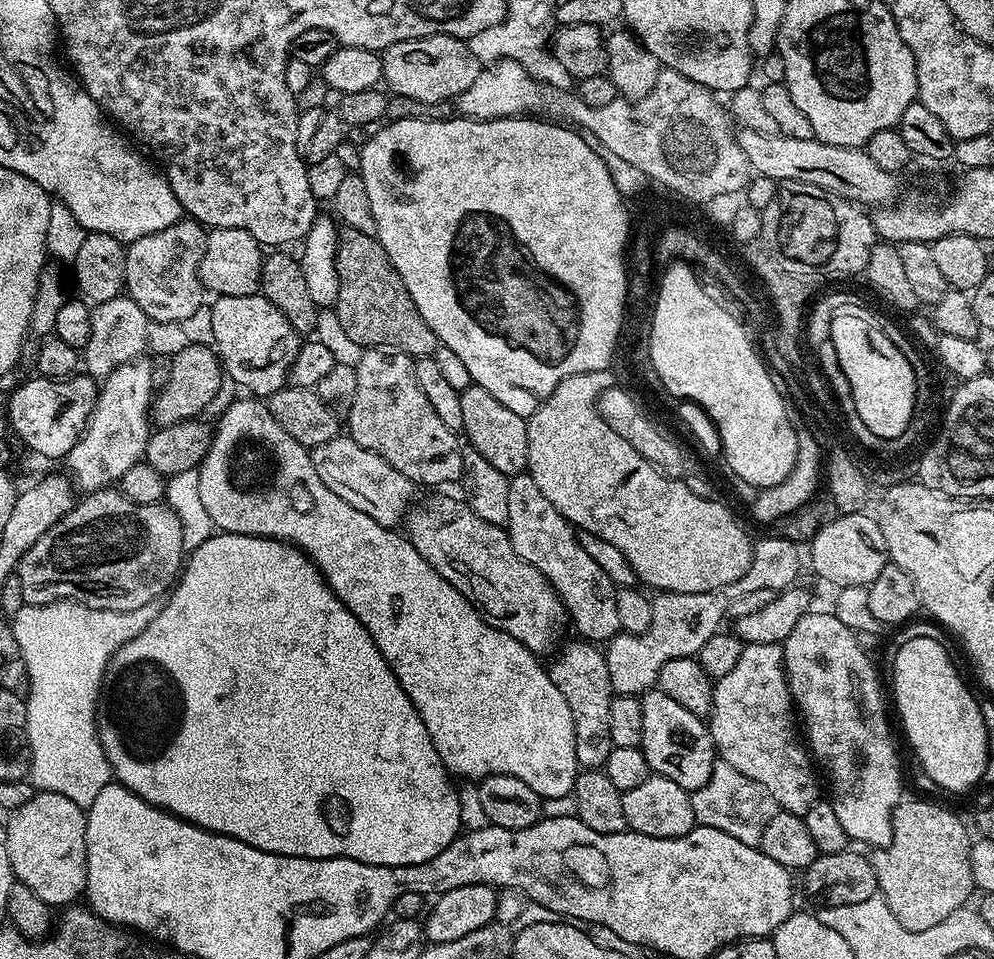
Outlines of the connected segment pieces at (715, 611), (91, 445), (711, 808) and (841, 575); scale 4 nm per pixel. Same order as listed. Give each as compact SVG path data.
M768 534L765 540L756 540L752 550L752 565L750 570L738 582L730 582L730 586L722 586L713 592L695 592L686 594L685 592L660 592L652 600L652 621L645 632L626 632L619 634L607 641L604 657L606 666L610 672L610 682L613 693L621 696L640 696L649 691L659 681L662 666L674 658L695 657L702 650L702 646L715 634L721 631L723 620L728 616L728 607L734 598L741 594L750 594L750 590L770 590L773 594L784 591L785 588L797 583L796 575L800 572L800 552L797 545L789 540L782 539L781 536Z
M141 358L126 362L109 376L103 377L92 416L88 419L86 430L72 447L67 461L71 482L81 493L98 492L115 485L126 474L126 470L144 460L150 435L150 409L154 399L151 369L151 363Z
M717 759L714 770L710 770L706 786L691 793L691 797L697 825L722 830L722 834L730 834L730 838L738 838L738 842L746 842L746 846L759 845L766 822L778 811L774 798L770 798L765 788L721 759Z
M864 512L837 515L834 522L822 526L818 534L810 541L812 548L812 568L828 584L836 584L840 588L846 586L867 586L882 574L882 570L890 562L886 538L882 538L882 530L878 526L875 515Z

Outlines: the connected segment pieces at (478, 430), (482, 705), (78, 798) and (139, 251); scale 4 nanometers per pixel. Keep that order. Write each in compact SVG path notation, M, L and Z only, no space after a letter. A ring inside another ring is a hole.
M474 383L466 391L461 392L460 401L464 427L463 439L474 450L478 450L478 454L482 454L482 458L486 458L490 466L502 470L502 474L506 477L528 471L527 419L514 414L514 410L502 406L502 402L498 402L498 398L490 394L490 390L482 390L482 386Z
M256 398L244 399L248 400L235 399L227 410L219 414L216 420L218 422L214 424L212 445L208 447L206 458L199 466L198 490L202 493L202 502L210 513L213 525L221 532L265 536L271 540L282 540L285 544L293 544L295 548L299 548L316 563L316 567L319 568L321 574L324 575L324 580L330 586L330 590L346 605L350 614L354 614L354 618L358 618L358 622L366 626L370 638L374 638L382 658L386 658L402 690L406 690L422 722L426 722L426 730L430 730L434 750L438 750L438 758L442 758L445 768L453 777L469 776L472 779L469 781L479 782L486 776L506 774L519 778L521 782L526 782L526 786L530 786L530 790L537 792L544 800L573 795L578 775L576 751L574 750L574 718L570 718L570 706L566 706L566 698L562 698L562 690L554 686L554 682L548 676L547 667L543 663L540 665L541 657L530 651L522 642L518 642L518 638L510 638L510 634L486 623L473 604L454 586L450 586L450 582L446 582L446 578L442 578L442 574L438 574L438 570L434 570L434 566L430 566L430 562L426 562L426 558L422 558L418 550L414 550L407 535L400 533L399 536L396 528L382 526L374 522L370 514L362 514L362 510L354 510L350 502L342 502L342 498L338 498L338 494L334 494L334 490L330 490L330 486L326 486L326 482L318 478L318 470L314 470L311 451L303 448L298 442L294 442L294 438L290 438L290 434L286 434L286 430L278 426L278 421L275 420L274 414L270 414L267 403Z
M49 600L47 604L24 604L18 614L10 618L14 638L22 650L24 665L28 671L28 750L30 753L30 783L41 792L62 794L80 808L87 810L98 798L102 786L113 783L112 767L106 758L106 750L100 741L100 729L96 720L96 704L101 703L104 674L112 656L126 642L130 642L150 622L158 611L156 604L147 604L138 610L98 610L85 604L66 600Z
M181 218L174 226L158 230L158 234L146 234L146 238L138 238L127 245L126 295L142 306L149 321L176 326L205 303L200 263L207 237L205 225L191 218Z

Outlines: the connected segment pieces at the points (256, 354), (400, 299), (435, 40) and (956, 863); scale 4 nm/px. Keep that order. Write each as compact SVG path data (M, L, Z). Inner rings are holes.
M262 294L254 296L217 296L210 304L210 322L214 326L212 344L222 361L227 379L256 398L267 398L285 387L288 372L302 343L301 333L286 322L286 314L278 310Z
M341 227L337 238L337 272L338 298L334 311L338 316L339 331L344 331L344 336L350 343L360 344L361 349L397 348L413 358L432 356L435 353L438 341L434 330L430 330L422 314L418 314L414 298L410 298L398 270L394 270L386 250L375 236L362 234L362 230Z
M417 36L394 42L384 49L380 61L384 71L383 83L388 84L389 93L418 98L418 102L427 104L455 101L473 85L482 69L482 62L474 58L468 43L453 36Z
M908 798L901 799L900 803L896 805L894 814L892 815L892 837L885 848L879 849L871 857L872 869L876 875L876 887L879 895L883 896L888 904L889 912L894 914L894 918L907 928L910 932L921 932L922 930L930 930L930 926L938 926L938 922L950 918L950 914L954 914L958 909L965 907L969 903L972 892L974 893L974 885L972 883L972 875L970 874L970 850L974 843L973 837L968 837L969 825L959 820L954 813L948 808L943 808L940 804L931 804L928 800L908 800Z

